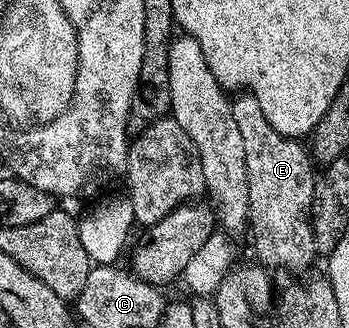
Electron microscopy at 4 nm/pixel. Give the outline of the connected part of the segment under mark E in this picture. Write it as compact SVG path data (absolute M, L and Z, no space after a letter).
M249 92L239 93L231 101L230 107L232 108L232 116L236 120L236 129L240 131L240 137L244 143L244 168L248 168L248 202L250 204L250 225L248 230L251 235L254 233L254 250L258 253L257 261L274 272L277 272L277 270L306 270L313 264L314 258L316 259L314 229L310 219L310 215L314 212L316 166L311 159L309 149L299 139L289 138L280 132L276 132L276 128L272 128L272 124L268 124L268 116L264 116L264 111L260 109L260 100L256 100L253 94Z

